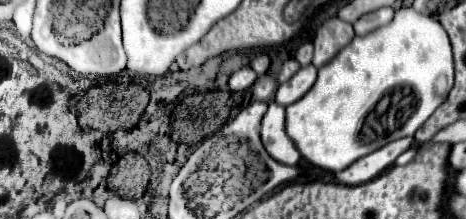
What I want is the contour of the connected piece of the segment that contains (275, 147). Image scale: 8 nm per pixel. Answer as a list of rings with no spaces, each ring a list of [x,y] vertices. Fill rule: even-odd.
[[[271,102],[269,110],[261,120],[261,142],[273,160],[279,160],[281,164],[287,166],[295,166],[301,156],[297,148],[291,144],[289,136],[285,134],[283,122],[285,122],[285,108]]]

